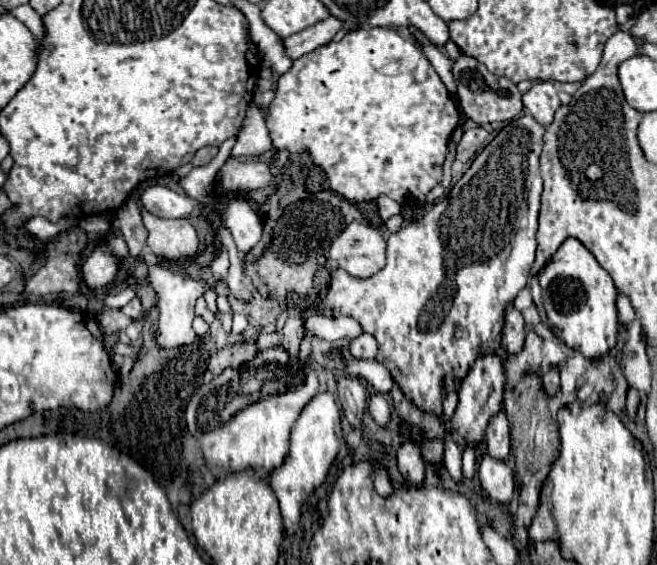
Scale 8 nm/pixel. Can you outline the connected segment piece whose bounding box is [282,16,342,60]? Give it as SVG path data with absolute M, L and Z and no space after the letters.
M330 16L330 18L324 20L324 22L318 22L318 24L306 28L306 30L302 30L302 32L296 32L296 34L284 38L284 40L282 40L282 46L286 48L286 54L288 54L292 60L298 60L300 56L310 54L310 52L314 52L316 48L328 44L340 28L342 28L342 22L340 22L338 18L334 18L334 16Z

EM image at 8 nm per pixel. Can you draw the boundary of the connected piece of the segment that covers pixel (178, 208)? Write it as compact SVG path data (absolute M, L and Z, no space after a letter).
M158 184L156 186L148 186L142 192L140 202L142 202L144 210L148 210L150 214L154 214L158 218L190 216L190 213L198 206L195 200L180 196L174 190L158 186Z

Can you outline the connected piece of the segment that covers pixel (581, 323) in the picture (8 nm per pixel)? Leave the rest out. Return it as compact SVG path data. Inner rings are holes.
M566 238L552 260L538 274L542 304L548 326L558 330L568 348L582 352L584 358L600 358L616 346L618 338L618 290L610 274L596 262L592 252L576 238Z

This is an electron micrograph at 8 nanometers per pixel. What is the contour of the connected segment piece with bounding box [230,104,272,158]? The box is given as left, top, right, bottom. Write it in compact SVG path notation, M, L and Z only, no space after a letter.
M250 104L246 120L244 120L244 124L240 128L240 134L238 134L238 142L232 148L230 156L232 158L238 158L238 156L258 158L258 156L266 154L268 150L272 150L272 140L268 136L266 122L262 118L260 108Z

